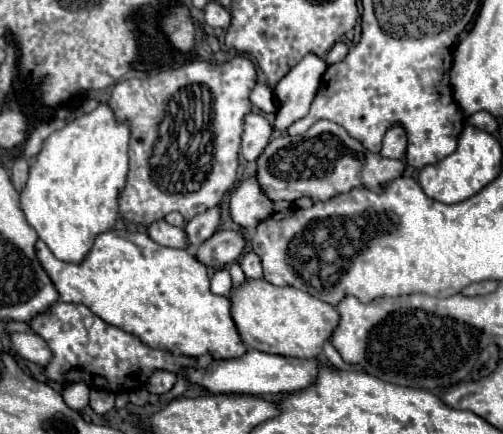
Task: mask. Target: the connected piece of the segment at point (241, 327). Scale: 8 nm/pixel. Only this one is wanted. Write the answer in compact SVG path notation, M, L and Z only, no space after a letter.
M246 278L242 286L232 288L230 312L246 348L292 358L318 358L324 342L330 340L338 326L338 312L332 304L326 304L298 288L274 286L264 278Z

